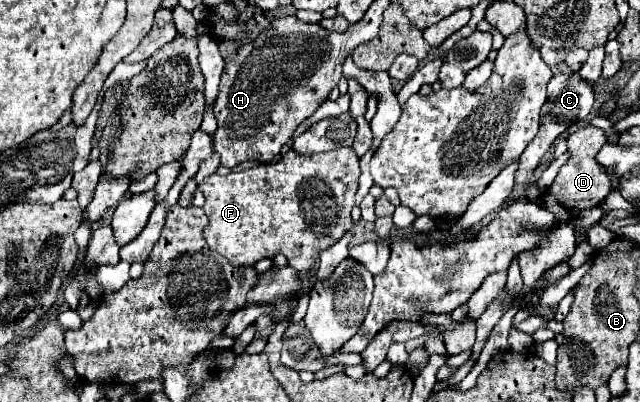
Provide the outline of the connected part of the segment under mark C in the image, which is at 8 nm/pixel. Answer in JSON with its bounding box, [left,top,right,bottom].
[514,73,594,185]

